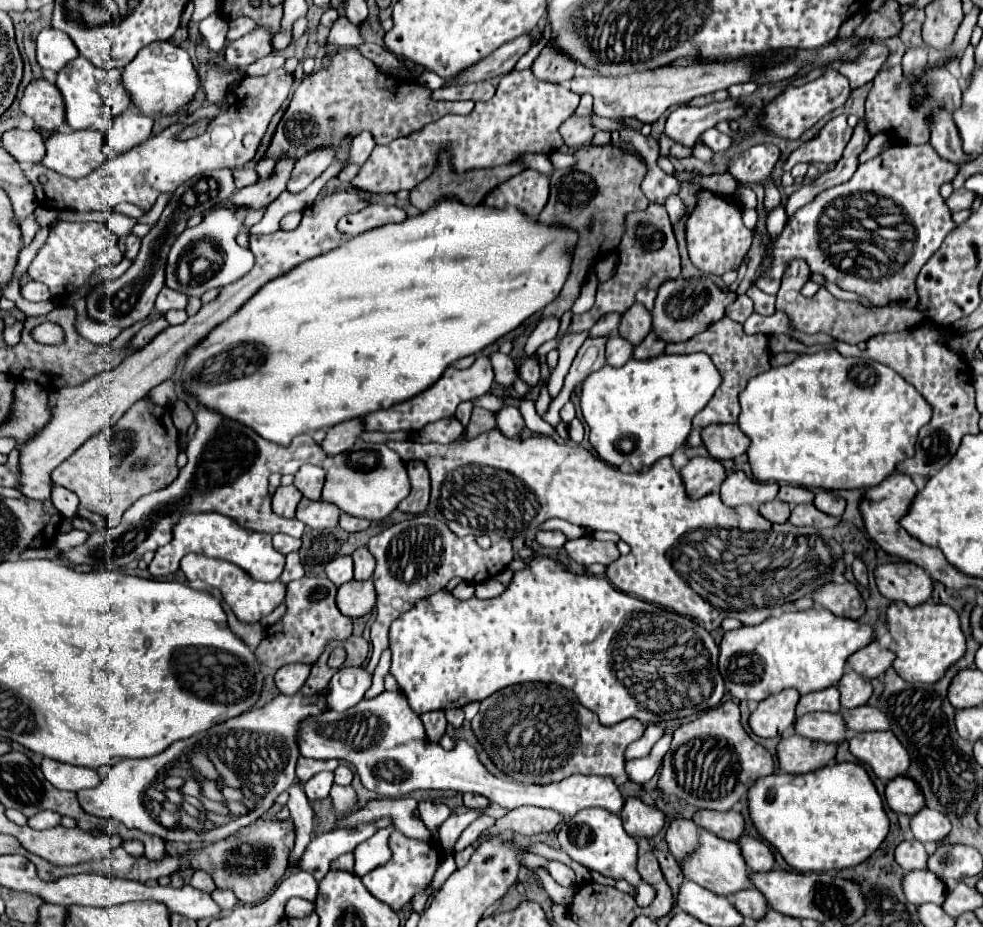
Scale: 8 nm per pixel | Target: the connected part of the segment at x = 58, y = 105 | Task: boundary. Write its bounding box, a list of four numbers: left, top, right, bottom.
[21,79,65,131]

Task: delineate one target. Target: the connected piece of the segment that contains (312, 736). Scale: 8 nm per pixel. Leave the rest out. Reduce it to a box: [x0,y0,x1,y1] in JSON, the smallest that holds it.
[297,691,625,817]

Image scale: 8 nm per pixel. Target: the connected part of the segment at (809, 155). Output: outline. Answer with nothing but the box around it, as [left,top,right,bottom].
[785,115,853,171]

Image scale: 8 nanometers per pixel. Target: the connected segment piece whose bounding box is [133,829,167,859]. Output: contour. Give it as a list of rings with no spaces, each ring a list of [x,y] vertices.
[[[133,829],[133,839],[139,839],[145,843],[145,857],[147,859],[163,859],[167,855],[165,841],[161,841],[161,837],[153,837],[149,833]]]

